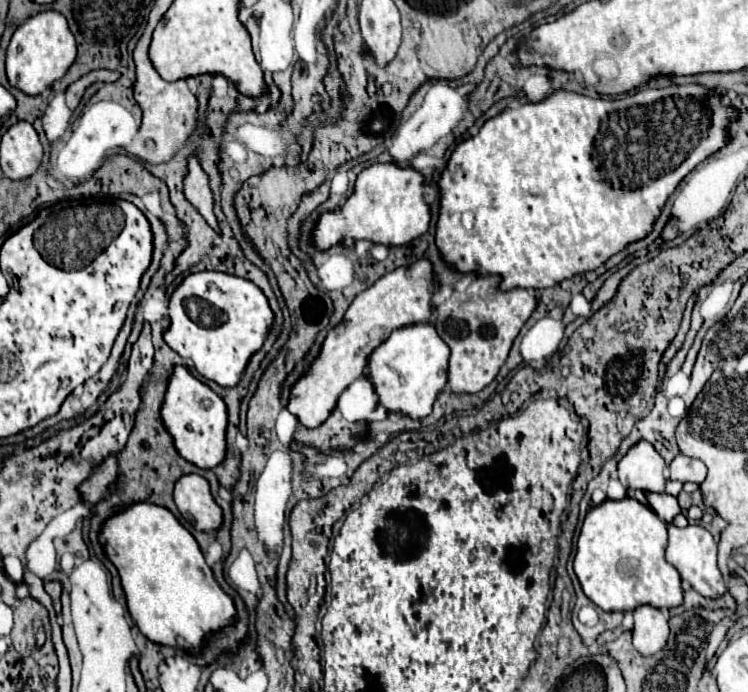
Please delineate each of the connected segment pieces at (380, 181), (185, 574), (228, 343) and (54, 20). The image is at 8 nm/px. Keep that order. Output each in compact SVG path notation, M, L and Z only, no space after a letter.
M395 162L371 164L357 176L355 192L345 202L345 206L321 216L313 232L315 246L327 250L347 238L367 238L385 246L403 246L423 236L431 222L431 206L425 202L423 188L425 176L411 166L399 166Z
M147 502L133 504L107 520L101 540L119 570L129 614L151 642L199 654L209 632L237 622L233 598L215 580L193 534L167 508Z
M195 272L173 292L169 300L171 326L165 342L181 358L193 360L195 368L207 380L233 388L239 384L251 356L267 340L275 314L267 296L251 280L223 272Z
M41 12L21 24L7 48L7 80L27 96L37 96L61 80L75 60L75 38L59 12Z

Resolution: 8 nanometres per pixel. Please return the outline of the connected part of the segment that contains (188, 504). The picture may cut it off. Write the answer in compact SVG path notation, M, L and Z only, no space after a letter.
M185 474L175 484L175 504L195 530L217 532L223 524L223 510L211 496L209 482L197 474Z

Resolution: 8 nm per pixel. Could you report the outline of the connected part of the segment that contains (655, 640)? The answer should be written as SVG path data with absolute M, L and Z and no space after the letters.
M639 606L635 612L635 628L633 628L633 646L639 654L651 656L657 654L669 638L667 616L653 606Z

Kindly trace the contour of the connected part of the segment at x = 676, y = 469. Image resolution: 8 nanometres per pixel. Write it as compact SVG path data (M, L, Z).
M679 454L673 462L671 462L671 480L679 480L679 482L697 482L701 484L707 476L707 466L695 458L683 456Z

